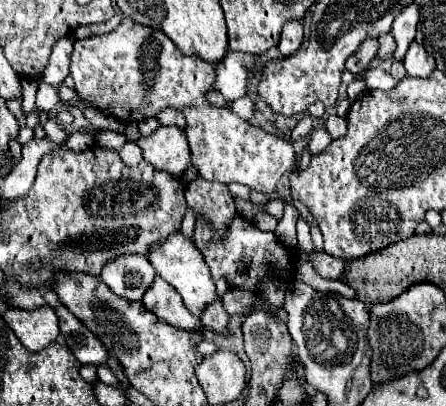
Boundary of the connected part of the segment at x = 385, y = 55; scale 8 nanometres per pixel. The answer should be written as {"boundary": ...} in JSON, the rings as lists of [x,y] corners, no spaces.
{"boundary":[[[392,34],[380,36],[380,38],[378,38],[378,44],[380,44],[380,48],[378,48],[378,52],[376,52],[376,58],[378,58],[378,60],[390,60],[390,58],[394,56],[394,50],[396,50],[396,42],[394,42]]]}

